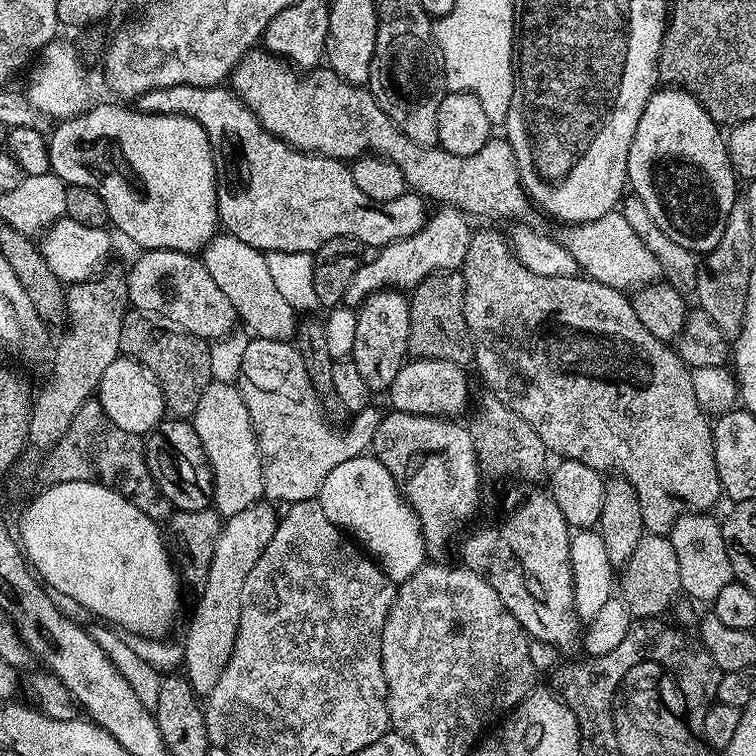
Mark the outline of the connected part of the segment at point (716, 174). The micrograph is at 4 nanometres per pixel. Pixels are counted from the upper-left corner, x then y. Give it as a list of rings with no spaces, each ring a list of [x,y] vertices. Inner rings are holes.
[[[675,86],[661,87],[653,92],[646,104],[626,154],[626,180],[635,196],[642,198],[654,222],[658,222],[658,226],[662,226],[662,230],[678,242],[678,246],[686,246],[686,250],[697,254],[707,254],[718,246],[722,230],[726,230],[726,218],[730,218],[730,210],[738,203],[738,177],[728,157],[726,136],[721,125],[706,114],[704,107],[691,94]]]

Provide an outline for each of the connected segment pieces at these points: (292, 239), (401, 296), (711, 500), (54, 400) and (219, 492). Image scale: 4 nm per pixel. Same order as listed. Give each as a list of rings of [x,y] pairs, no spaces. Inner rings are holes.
[[[166,86],[136,97],[134,108],[137,112],[147,112],[150,115],[182,114],[201,124],[208,135],[216,166],[219,227],[227,235],[246,242],[246,246],[254,246],[259,252],[315,254],[330,238],[343,236],[354,238],[367,247],[369,244],[372,250],[379,250],[385,244],[393,244],[396,240],[418,234],[418,230],[422,230],[429,218],[430,208],[424,197],[411,190],[405,190],[390,202],[374,202],[366,198],[366,194],[362,194],[362,190],[358,190],[358,185],[354,183],[352,169],[345,161],[291,148],[285,140],[279,140],[262,127],[256,115],[240,101],[231,87]]]
[[[385,290],[370,294],[355,313],[356,325],[352,328],[352,352],[350,358],[358,366],[358,374],[366,378],[366,386],[372,388],[373,393],[383,393],[394,382],[398,370],[409,359],[408,339],[410,338],[410,310],[412,309],[409,297],[400,290]]]
[[[492,228],[473,231],[470,238],[470,250],[466,250],[464,259],[464,313],[466,326],[472,335],[472,345],[476,351],[474,368],[480,371],[484,384],[491,395],[497,396],[514,414],[518,414],[542,438],[545,448],[549,453],[565,460],[582,462],[590,466],[595,472],[601,474],[615,474],[630,482],[638,494],[638,502],[642,506],[642,518],[645,529],[652,534],[671,533],[674,522],[688,512],[713,511],[719,500],[722,500],[722,489],[718,478],[718,466],[714,462],[714,442],[712,441],[712,424],[710,416],[700,409],[701,397],[694,394],[692,369],[682,362],[671,343],[654,338],[646,326],[642,326],[638,314],[634,314],[631,299],[617,288],[606,286],[597,280],[590,280],[583,274],[575,276],[543,276],[534,274],[534,270],[526,270],[522,262],[516,257],[512,245],[500,232]]]
[[[105,271],[99,278],[82,280],[67,289],[67,321],[60,345],[55,345],[50,356],[52,384],[34,396],[34,407],[28,427],[28,444],[41,454],[52,451],[66,434],[78,410],[99,389],[106,366],[121,355],[122,318],[130,311],[128,281],[123,275]],[[105,275],[105,276],[104,276]],[[104,276],[104,277],[103,277]],[[101,279],[101,280],[100,280]]]
[[[235,383],[208,384],[198,398],[198,406],[190,423],[212,467],[212,504],[221,517],[233,516],[261,503],[264,496],[264,467],[260,461],[260,444],[256,441],[250,410],[246,410],[239,387]]]

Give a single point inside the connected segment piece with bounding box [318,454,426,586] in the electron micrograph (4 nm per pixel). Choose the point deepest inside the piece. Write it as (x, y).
(360, 496)

